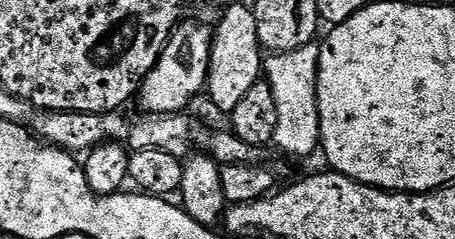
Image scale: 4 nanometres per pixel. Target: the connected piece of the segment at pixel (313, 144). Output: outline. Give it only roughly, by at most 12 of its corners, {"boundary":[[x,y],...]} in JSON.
{"boundary":[[315,43],[269,55],[274,144],[292,156],[320,148]]}

